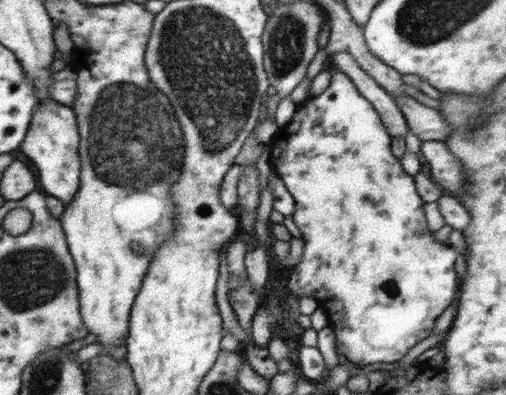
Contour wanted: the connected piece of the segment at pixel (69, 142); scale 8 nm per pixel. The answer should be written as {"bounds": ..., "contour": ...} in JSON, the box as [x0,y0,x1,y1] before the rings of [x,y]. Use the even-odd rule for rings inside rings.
{"bounds":[21,100,81,205],"contour":[[[47,100],[35,108],[29,130],[21,144],[21,150],[25,156],[37,166],[39,184],[45,190],[45,194],[58,198],[65,205],[73,202],[79,190],[81,159],[77,126],[76,115],[71,107]]]}

